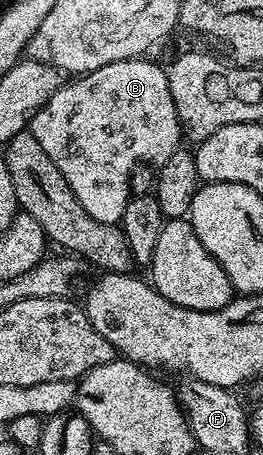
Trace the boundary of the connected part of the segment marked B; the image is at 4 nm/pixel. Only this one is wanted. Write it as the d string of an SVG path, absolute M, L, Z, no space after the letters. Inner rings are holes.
M137 58L110 62L110 66L102 66L98 70L77 75L69 80L72 80L69 84L68 81L61 83L60 89L34 114L30 131L34 134L34 138L38 138L38 146L42 146L42 150L46 150L46 154L50 154L50 162L54 162L54 166L58 166L58 170L62 170L70 190L74 190L74 198L78 198L78 202L82 202L82 210L86 210L86 214L90 214L90 218L98 218L98 222L120 224L124 219L124 211L128 201L134 192L132 189L132 171L139 164L158 166L162 162L166 162L166 158L170 158L170 154L174 154L182 144L180 119L174 110L174 98L170 98L167 71L163 67L159 68L158 65L151 64L148 58Z

